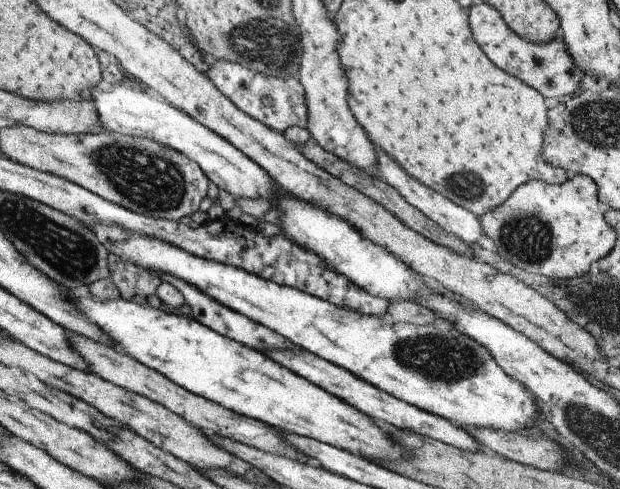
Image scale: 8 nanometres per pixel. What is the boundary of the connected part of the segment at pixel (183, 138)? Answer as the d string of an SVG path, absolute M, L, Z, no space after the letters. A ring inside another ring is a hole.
M116 85L111 91L92 93L98 123L103 131L118 132L125 136L150 138L167 148L175 149L198 165L204 175L216 185L236 198L258 198L274 201L282 189L251 159L238 151L229 141L216 135L193 117L168 103L162 103L146 93L132 89L130 85Z

